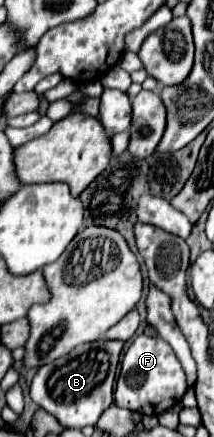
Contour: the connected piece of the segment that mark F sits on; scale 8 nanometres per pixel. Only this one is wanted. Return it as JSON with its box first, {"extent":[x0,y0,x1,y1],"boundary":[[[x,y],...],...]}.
{"extent":[115,335,185,415],"boundary":[[[139,335],[123,353],[121,371],[115,385],[115,405],[141,415],[159,415],[185,395],[185,371],[173,349],[159,335]]]}

